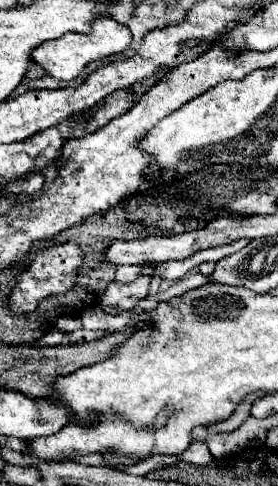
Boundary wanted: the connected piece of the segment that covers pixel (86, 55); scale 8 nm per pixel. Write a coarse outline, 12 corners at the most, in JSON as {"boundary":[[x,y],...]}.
{"boundary":[[100,17],[90,35],[36,47],[52,77],[74,81],[88,63],[124,53],[130,29]]}

